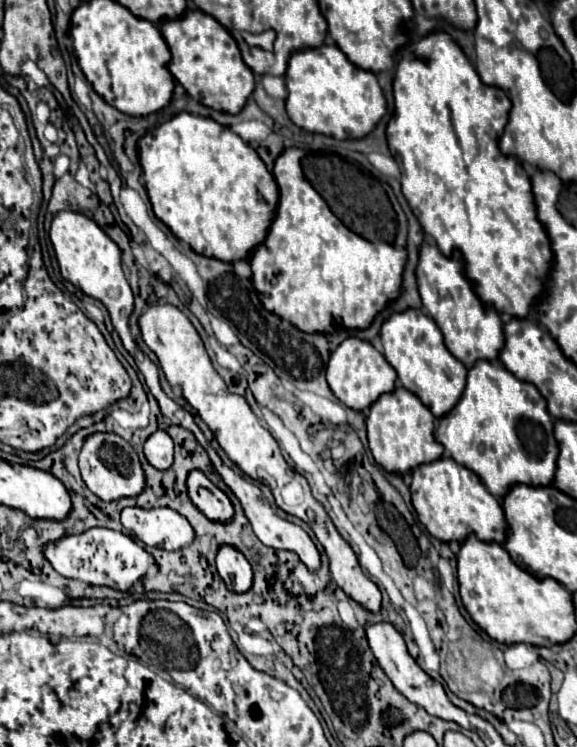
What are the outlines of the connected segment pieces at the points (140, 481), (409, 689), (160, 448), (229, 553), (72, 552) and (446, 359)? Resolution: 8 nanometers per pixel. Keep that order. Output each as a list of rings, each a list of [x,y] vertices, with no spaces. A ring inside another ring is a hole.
[[[93,433],[85,439],[85,445],[79,453],[79,467],[85,485],[105,503],[117,501],[121,497],[137,497],[145,491],[145,471],[141,467],[139,455],[135,449],[115,433]]]
[[[383,621],[383,623],[369,623],[369,625],[365,627],[365,633],[367,633],[369,647],[371,647],[371,651],[373,651],[375,659],[377,659],[377,663],[379,663],[379,667],[385,671],[385,675],[391,679],[391,683],[395,685],[395,689],[397,689],[399,693],[403,693],[411,703],[423,707],[423,709],[425,709],[429,715],[433,715],[433,717],[439,717],[439,719],[445,719],[445,721],[455,721],[455,723],[459,723],[459,725],[465,727],[465,729],[471,727],[471,723],[469,723],[469,719],[467,719],[467,713],[461,711],[461,709],[457,709],[457,707],[447,699],[447,695],[445,695],[441,683],[437,683],[435,679],[431,679],[431,677],[415,663],[415,659],[413,659],[413,657],[409,655],[409,651],[407,651],[407,645],[405,645],[405,641],[403,641],[403,635],[401,635],[391,623],[385,623],[385,621]]]
[[[155,431],[145,441],[145,457],[155,469],[169,469],[173,465],[173,441],[165,431]]]
[[[219,547],[217,571],[235,593],[247,593],[253,587],[253,569],[235,547]]]
[[[89,529],[81,535],[69,535],[59,539],[57,543],[49,543],[45,547],[45,555],[51,561],[53,569],[69,579],[79,579],[89,585],[99,587],[111,587],[115,591],[127,593],[141,577],[149,573],[151,567],[155,567],[155,559],[151,553],[147,553],[135,539],[111,531],[111,529]]]
[[[407,309],[403,313],[393,313],[381,325],[379,335],[383,343],[383,357],[397,371],[401,385],[415,393],[431,409],[433,415],[445,415],[445,411],[457,403],[461,387],[465,387],[467,367],[447,351],[443,335],[435,321],[421,309]]]

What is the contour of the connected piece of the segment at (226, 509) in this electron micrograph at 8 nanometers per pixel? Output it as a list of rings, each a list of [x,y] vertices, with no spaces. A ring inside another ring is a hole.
[[[191,471],[187,479],[189,497],[199,511],[203,511],[211,521],[217,523],[231,523],[233,521],[233,505],[229,497],[215,487],[201,471]]]

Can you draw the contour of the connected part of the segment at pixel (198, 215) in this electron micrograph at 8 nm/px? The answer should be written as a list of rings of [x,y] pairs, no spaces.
[[[179,113],[137,141],[153,213],[193,251],[215,259],[245,259],[265,239],[277,207],[277,183],[257,151],[211,117]]]

